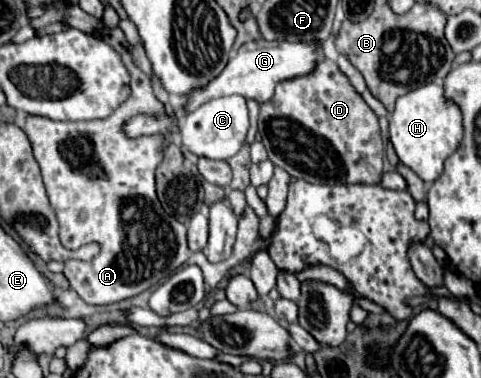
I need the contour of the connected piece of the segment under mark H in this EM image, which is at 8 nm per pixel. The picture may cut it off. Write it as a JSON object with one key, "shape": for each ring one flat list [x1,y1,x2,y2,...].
{"shape":[[421,85,399,97,389,117,389,139,401,163,411,167,423,181,431,183,443,173,443,161,459,147,463,137,461,109,445,97,443,85]]}

